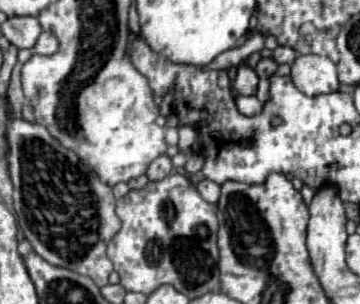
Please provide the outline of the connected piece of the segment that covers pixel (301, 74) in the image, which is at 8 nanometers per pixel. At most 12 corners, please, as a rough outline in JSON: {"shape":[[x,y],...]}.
{"shape":[[298,55],[290,73],[306,95],[340,87],[336,65],[322,55]]}

